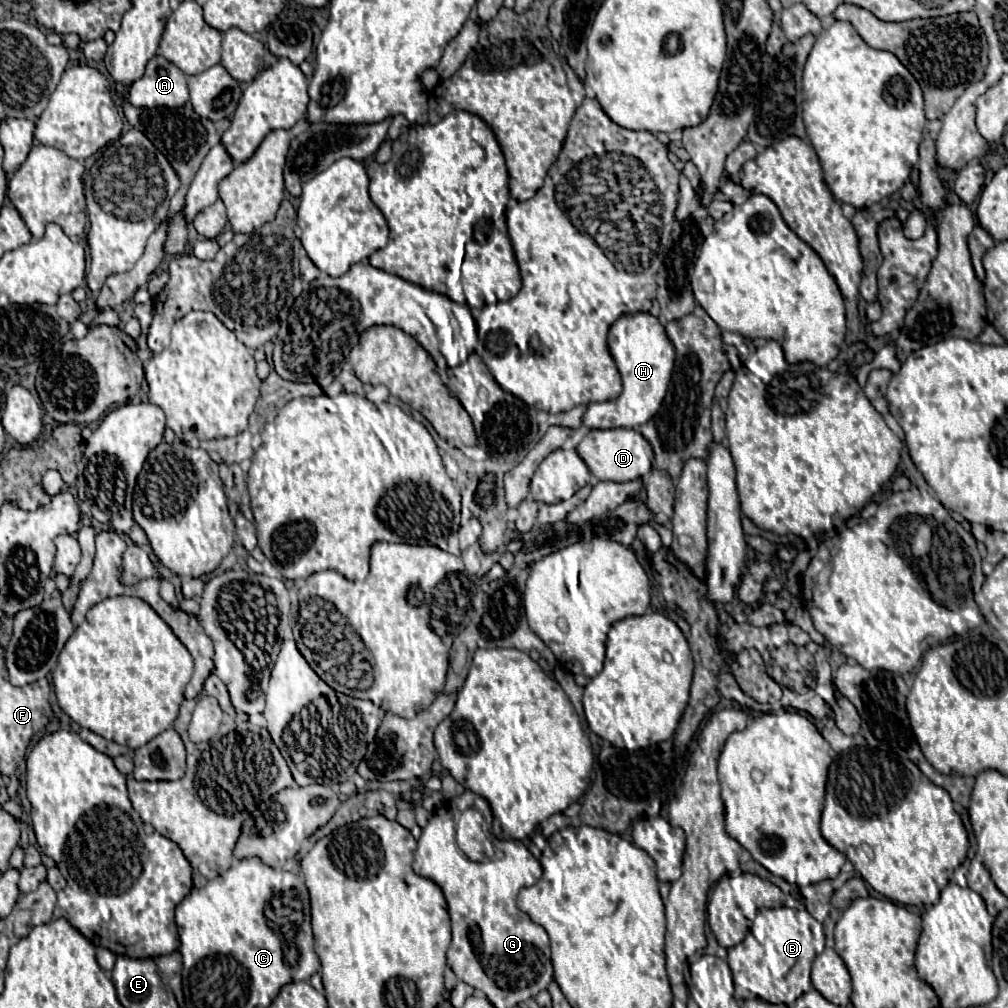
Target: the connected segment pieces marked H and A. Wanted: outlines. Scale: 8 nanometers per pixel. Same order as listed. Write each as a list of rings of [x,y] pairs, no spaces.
[[[640,311],[634,315],[622,315],[612,323],[608,333],[608,347],[622,375],[624,391],[612,401],[590,403],[582,423],[590,429],[638,429],[638,425],[644,425],[662,405],[674,367],[674,345],[670,343],[664,325],[658,321],[658,317]]]
[[[154,55],[140,79],[128,89],[134,107],[178,107],[188,101],[186,75],[162,55]]]

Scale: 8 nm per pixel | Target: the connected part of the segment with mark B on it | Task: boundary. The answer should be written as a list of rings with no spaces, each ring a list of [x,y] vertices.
[[[760,909],[744,941],[728,949],[735,998],[760,998],[773,1004],[793,1003],[802,993],[812,989],[810,967],[814,957],[822,951],[825,939],[823,925],[804,909]]]

